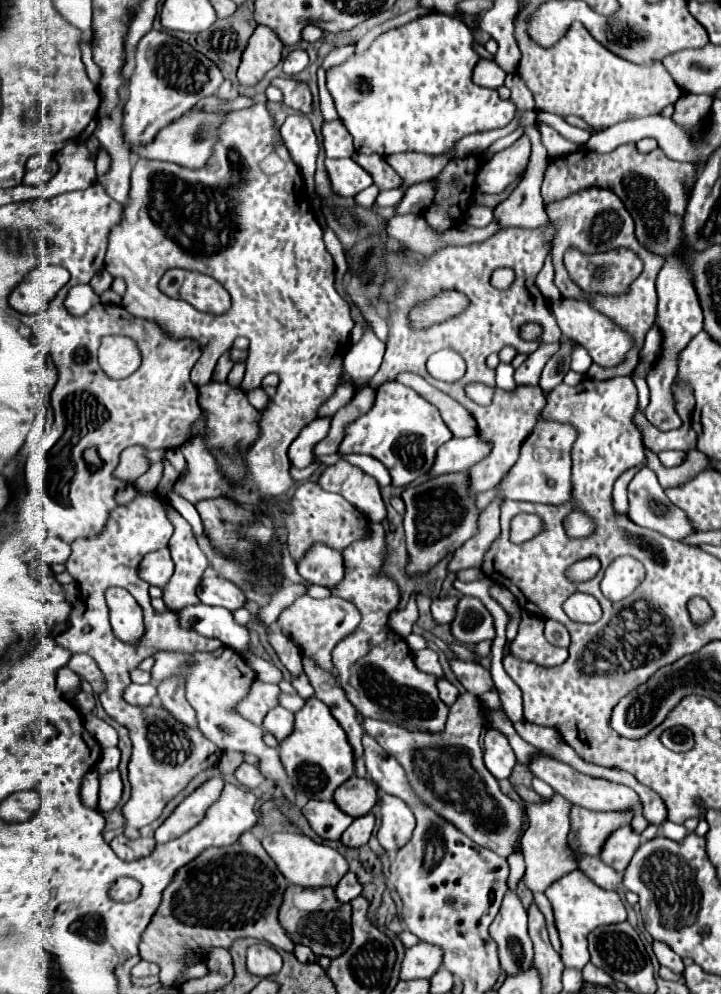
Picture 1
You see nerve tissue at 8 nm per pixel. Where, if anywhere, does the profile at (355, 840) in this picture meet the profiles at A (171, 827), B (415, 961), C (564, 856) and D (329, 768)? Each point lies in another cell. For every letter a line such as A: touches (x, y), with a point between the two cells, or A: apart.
A: apart
B: apart
C: apart
D: apart

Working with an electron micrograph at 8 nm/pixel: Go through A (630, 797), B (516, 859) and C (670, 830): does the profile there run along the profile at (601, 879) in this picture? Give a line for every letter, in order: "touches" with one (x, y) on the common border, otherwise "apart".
A: apart
B: apart
C: apart

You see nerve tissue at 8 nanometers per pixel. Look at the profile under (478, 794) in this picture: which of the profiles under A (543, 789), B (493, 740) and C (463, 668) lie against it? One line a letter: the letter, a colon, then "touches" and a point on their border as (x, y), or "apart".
A: apart
B: touches (487, 768)
C: touches (472, 693)

